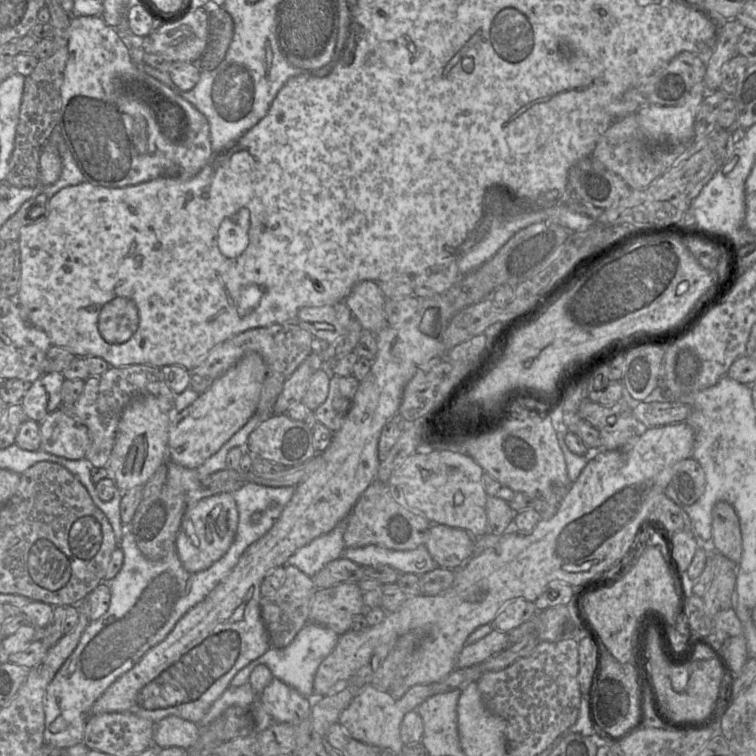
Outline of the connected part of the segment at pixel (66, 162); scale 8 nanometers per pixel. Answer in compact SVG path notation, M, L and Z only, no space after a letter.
M55 126L48 140L57 146L62 161L62 171L59 179L53 184L41 185L41 192L51 198L62 188L84 182L84 177L78 168L58 126Z

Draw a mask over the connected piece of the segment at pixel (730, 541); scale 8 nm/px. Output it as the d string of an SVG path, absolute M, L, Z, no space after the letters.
M726 501L715 504L712 510L712 540L716 552L738 564L742 555L742 536L739 518L734 507Z

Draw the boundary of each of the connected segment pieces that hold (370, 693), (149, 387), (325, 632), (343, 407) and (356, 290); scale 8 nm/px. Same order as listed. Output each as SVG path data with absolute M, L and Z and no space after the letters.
M471 666L468 668L456 667L448 676L439 682L412 686L398 700L394 699L388 691L383 691L372 685L366 685L342 711L338 723L352 738L401 755L404 743L400 736L400 725L405 714L416 710L421 703L433 695L450 692L454 689L463 690L469 683L477 681L482 674L479 666Z
M144 364L125 367L109 367L98 376L90 376L84 381L84 390L79 398L71 405L62 404L59 409L86 426L89 434L89 446L85 459L94 468L107 466L115 443L118 423L127 404L138 396L152 395L159 401L162 411L174 413L175 393L167 385L160 368Z
M308 622L287 647L270 647L263 655L242 668L231 680L230 686L240 687L249 682L250 674L259 665L266 665L274 678L277 678L297 690L300 694L314 698L314 677L321 662L332 652L338 643L339 635L333 630Z
M331 375L328 396L314 411L316 421L326 426L333 434L338 431L351 407L359 383L352 375Z
M371 280L358 282L344 299L363 330L375 335L387 326L385 302L386 298L378 283Z

